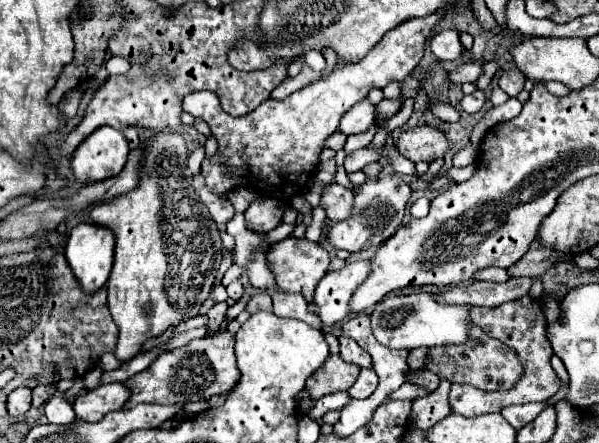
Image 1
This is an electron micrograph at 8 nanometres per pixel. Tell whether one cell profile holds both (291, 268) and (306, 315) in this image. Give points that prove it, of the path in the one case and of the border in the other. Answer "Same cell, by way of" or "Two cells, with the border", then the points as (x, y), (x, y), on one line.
Two cells, with the border (277, 288), (280, 289), (280, 291), (286, 293), (298, 293), (298, 295), (303, 295), (305, 297), (305, 300), (307, 300), (307, 302), (310, 305)

